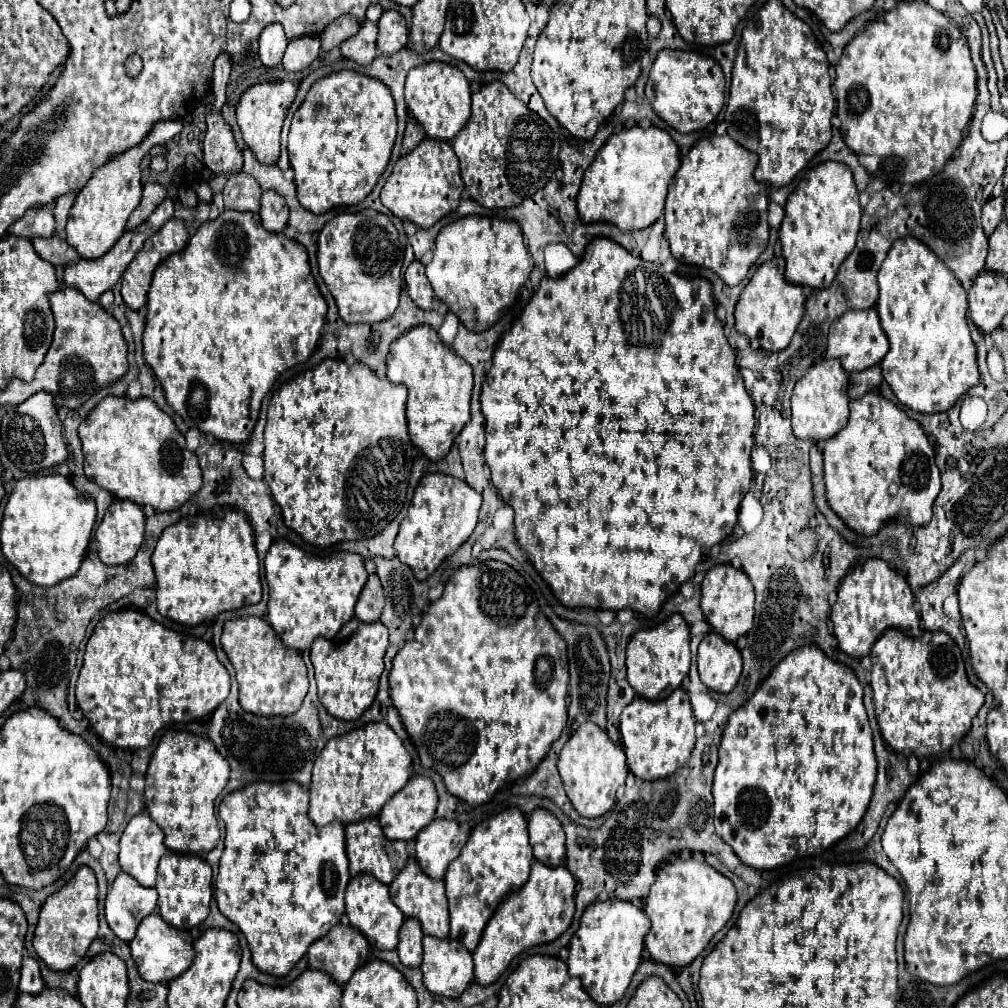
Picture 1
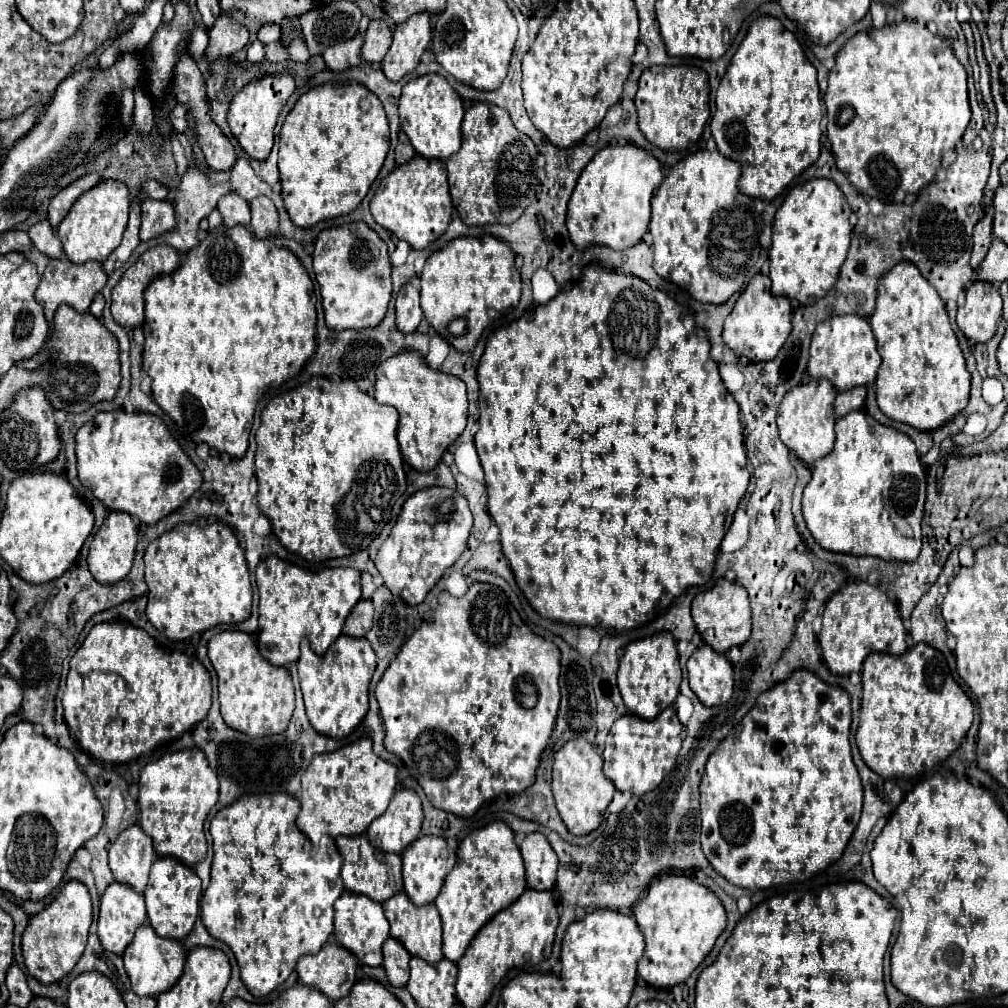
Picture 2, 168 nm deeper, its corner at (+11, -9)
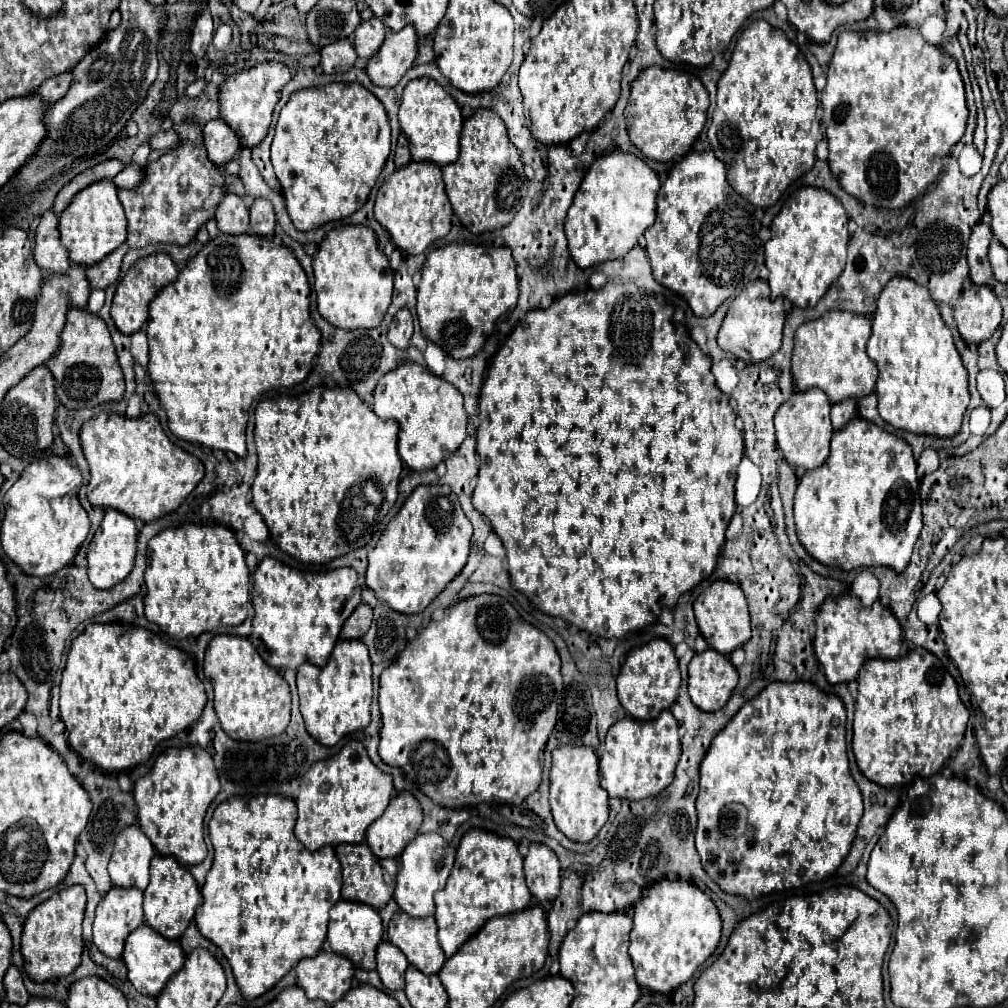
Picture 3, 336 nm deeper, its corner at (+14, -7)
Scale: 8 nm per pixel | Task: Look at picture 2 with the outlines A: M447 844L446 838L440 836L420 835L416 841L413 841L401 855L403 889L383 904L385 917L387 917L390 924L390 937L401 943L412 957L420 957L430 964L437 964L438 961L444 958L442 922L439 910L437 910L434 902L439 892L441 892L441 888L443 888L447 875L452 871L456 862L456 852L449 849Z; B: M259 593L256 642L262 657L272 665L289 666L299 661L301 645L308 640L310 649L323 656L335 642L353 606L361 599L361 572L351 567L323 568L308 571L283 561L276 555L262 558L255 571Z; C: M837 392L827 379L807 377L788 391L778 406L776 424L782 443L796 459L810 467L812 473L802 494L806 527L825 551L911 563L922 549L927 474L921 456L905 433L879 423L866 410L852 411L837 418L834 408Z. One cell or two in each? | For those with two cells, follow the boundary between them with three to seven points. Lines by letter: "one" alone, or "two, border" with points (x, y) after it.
A: two, border (402, 889), (414, 904), (421, 906), (430, 902), (433, 903)
B: one
C: two, border (838, 418), (834, 422), (835, 439), (832, 449), (819, 458), (811, 467)

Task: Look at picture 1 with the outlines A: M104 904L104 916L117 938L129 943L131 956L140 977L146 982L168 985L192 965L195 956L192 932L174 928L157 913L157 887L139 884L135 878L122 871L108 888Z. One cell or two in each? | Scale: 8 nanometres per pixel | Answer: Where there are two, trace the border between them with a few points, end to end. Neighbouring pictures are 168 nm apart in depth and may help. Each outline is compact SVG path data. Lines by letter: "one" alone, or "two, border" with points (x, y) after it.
A: two, border (155, 912), (149, 913), (139, 922), (129, 943)

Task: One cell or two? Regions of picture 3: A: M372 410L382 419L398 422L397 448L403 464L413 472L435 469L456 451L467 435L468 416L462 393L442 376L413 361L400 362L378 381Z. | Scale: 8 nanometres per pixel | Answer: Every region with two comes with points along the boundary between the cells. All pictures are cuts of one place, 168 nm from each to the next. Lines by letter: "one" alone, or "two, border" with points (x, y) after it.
A: one

